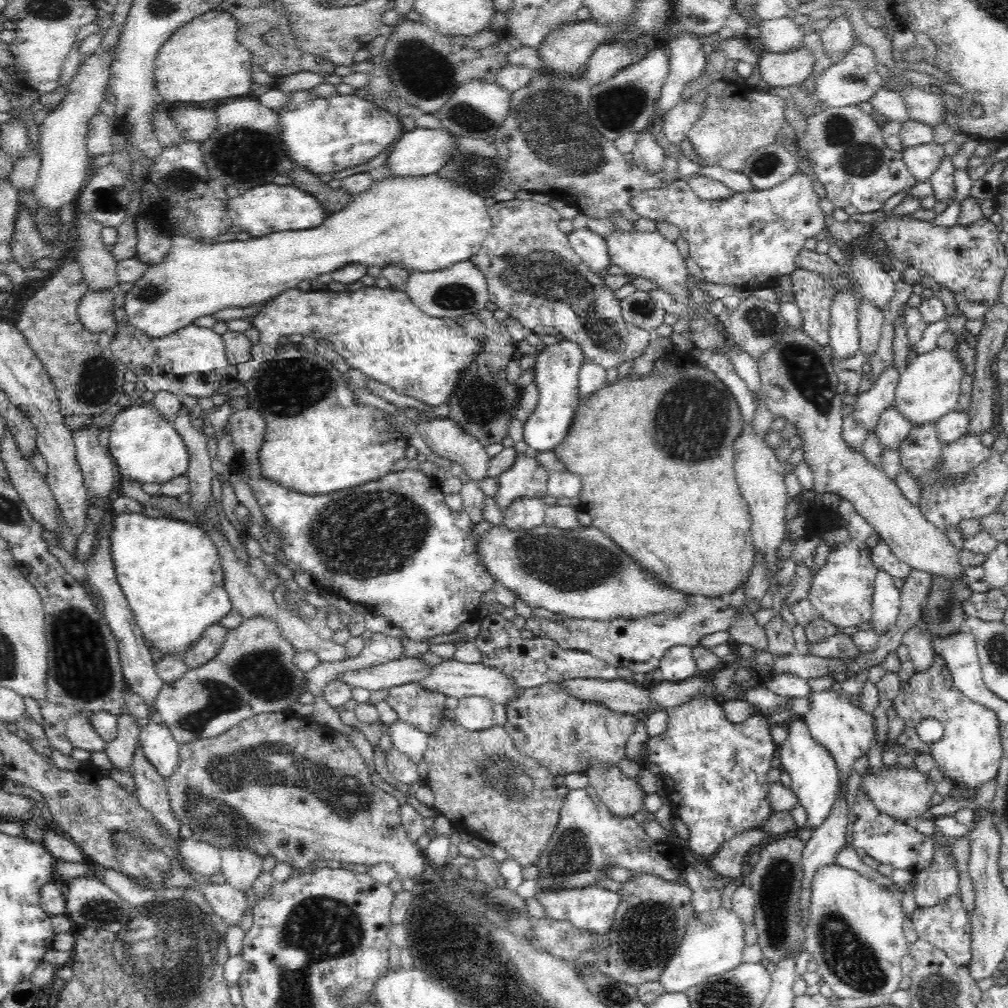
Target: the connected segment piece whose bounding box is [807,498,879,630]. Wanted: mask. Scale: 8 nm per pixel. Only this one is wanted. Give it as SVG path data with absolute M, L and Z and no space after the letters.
M844 498L836 510L839 526L846 527L851 537L839 545L832 546L826 564L820 566L812 575L807 600L822 620L842 630L852 626L858 627L872 620L875 580L879 571L875 562L872 562L872 548L866 544L866 539L875 532L875 528Z

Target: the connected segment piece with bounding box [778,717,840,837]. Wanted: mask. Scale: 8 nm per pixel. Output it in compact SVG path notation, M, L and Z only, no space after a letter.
M794 717L789 724L785 724L788 738L778 746L782 770L791 777L791 789L796 795L797 802L804 807L806 820L799 828L799 835L805 837L824 824L834 803L836 802L836 788L840 784L840 771L837 770L836 759L828 754L826 747L820 746L812 738L802 717Z

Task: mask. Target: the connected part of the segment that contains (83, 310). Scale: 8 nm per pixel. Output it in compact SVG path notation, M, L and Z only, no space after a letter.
M104 289L103 291L88 291L82 298L77 308L77 315L84 330L92 333L108 332L114 322L114 296L116 290Z

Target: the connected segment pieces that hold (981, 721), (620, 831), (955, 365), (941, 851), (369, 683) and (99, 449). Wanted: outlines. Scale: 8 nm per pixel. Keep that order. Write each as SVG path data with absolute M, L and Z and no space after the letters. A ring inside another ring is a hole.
M934 653L932 664L925 671L915 671L908 680L900 681L900 692L892 707L905 724L895 742L912 753L932 755L940 774L948 782L954 782L954 786L964 788L968 798L972 796L972 788L997 776L1003 755L1000 723L988 708L973 703L956 689L947 662L939 654ZM925 718L936 718L944 725L940 740L926 744L918 738L915 728Z
M570 789L565 796L552 840L540 852L539 863L536 865L540 871L538 884L548 886L546 892L580 890L584 887L594 886L596 880L608 878L608 876L602 876L602 870L606 866L622 866L622 868L634 870L635 874L656 875L667 881L681 880L684 866L687 863L679 846L666 841L655 842L646 834L643 825L636 822L633 816L632 818L617 818L616 815L609 814L606 808L592 800L591 794L586 789Z
M936 348L924 355L916 355L902 371L893 397L893 406L901 418L913 426L936 423L942 416L955 410L961 390L964 369L954 352Z
M936 844L935 858L930 867L918 871L913 880L915 901L918 907L926 908L944 904L948 896L956 896L959 892L958 867L952 855L953 844L939 846Z
M402 657L376 666L337 674L337 679L354 688L368 691L390 689L428 676L432 667L418 657Z
M93 423L86 429L72 431L72 438L89 502L104 508L104 498L108 498L121 477L116 462L109 456L109 447L99 443L99 434L100 429Z

